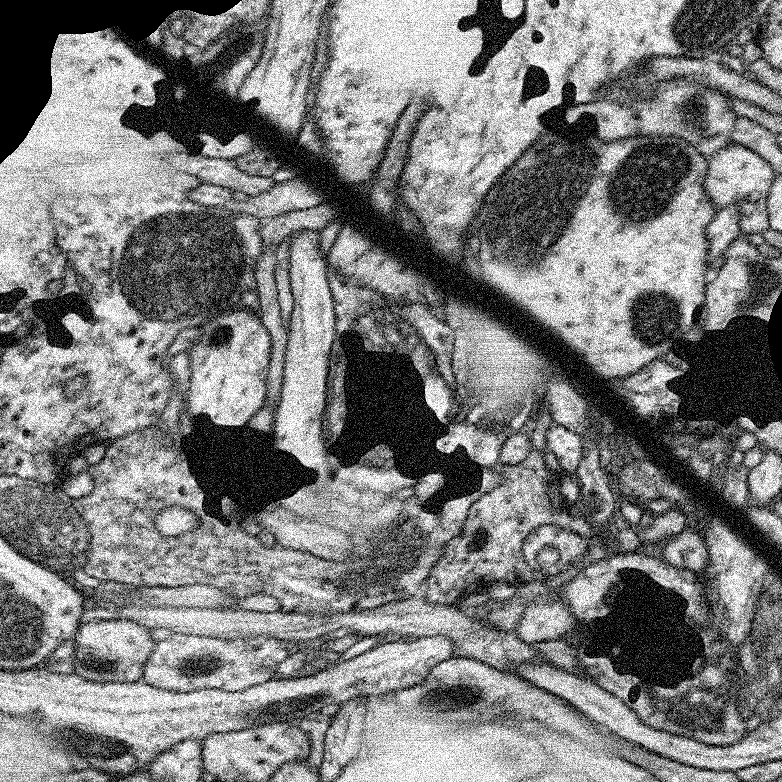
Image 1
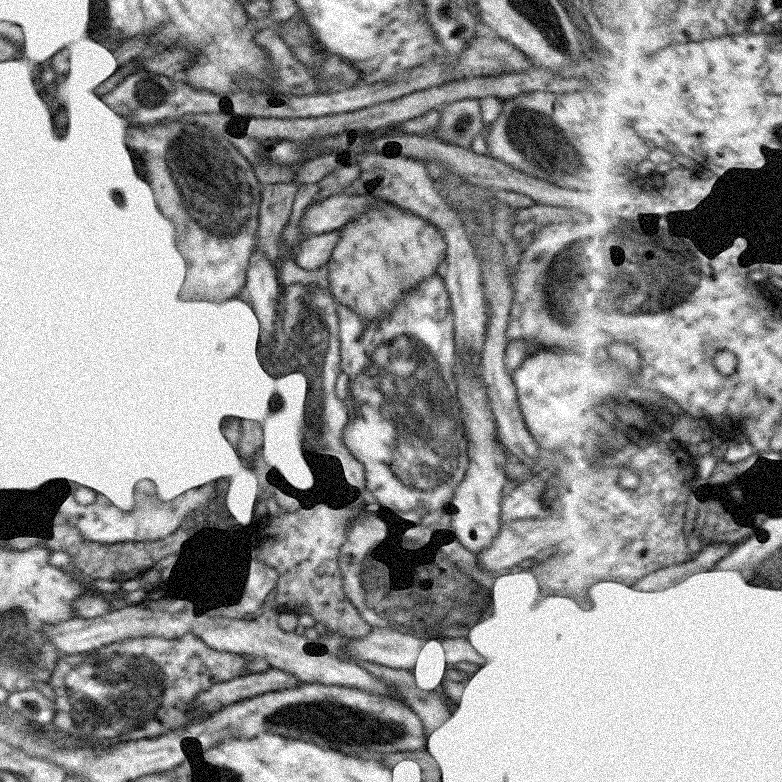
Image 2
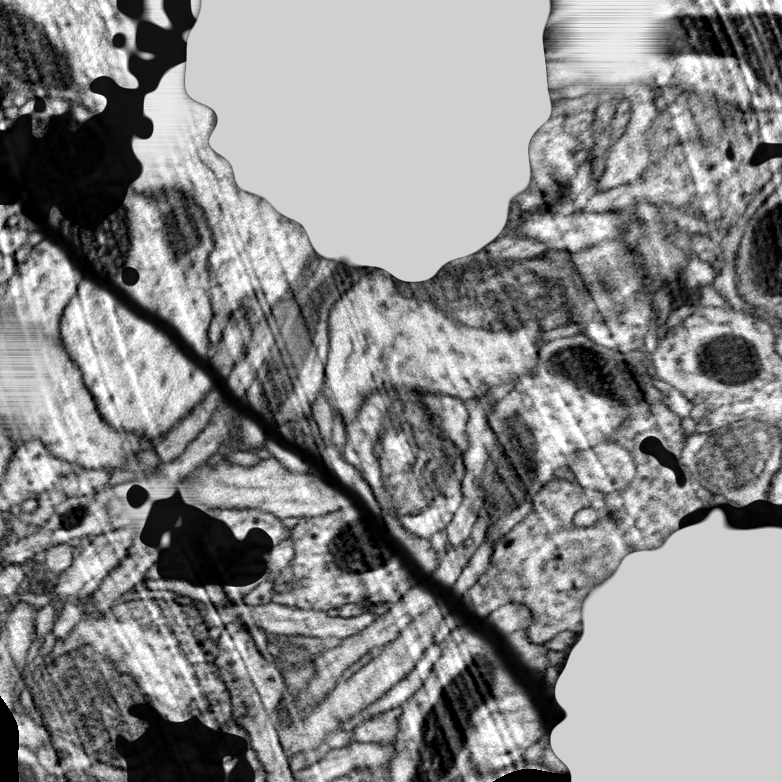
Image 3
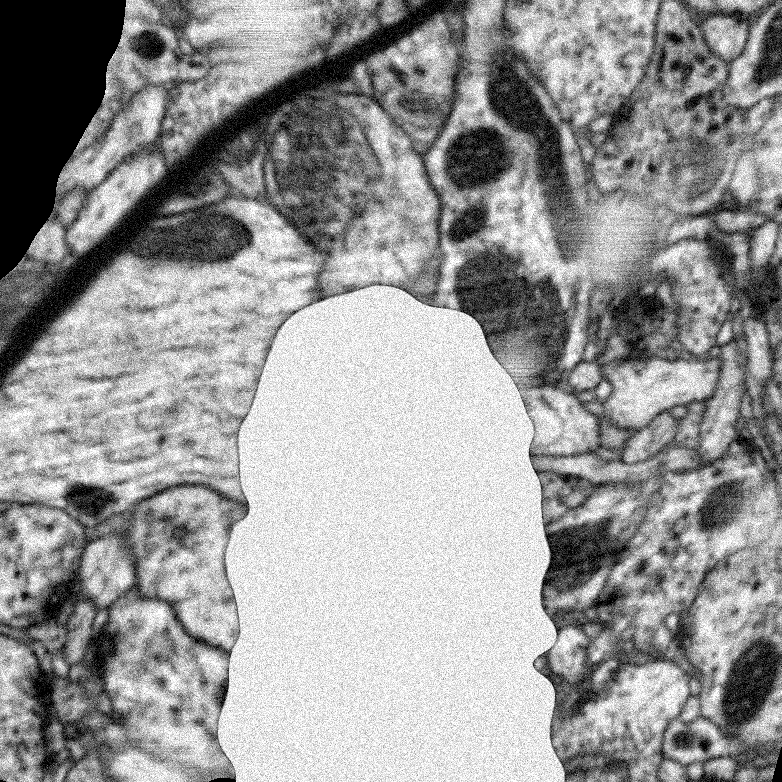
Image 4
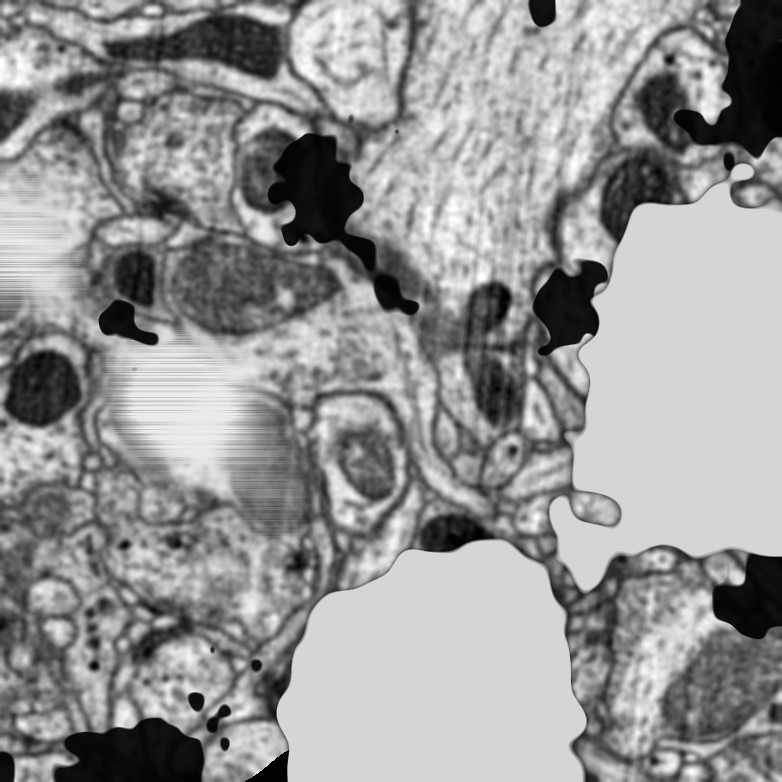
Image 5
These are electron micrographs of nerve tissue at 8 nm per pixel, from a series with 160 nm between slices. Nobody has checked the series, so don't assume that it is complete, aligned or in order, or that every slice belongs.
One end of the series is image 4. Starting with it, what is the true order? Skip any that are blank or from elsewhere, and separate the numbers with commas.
4, 5, 3, 1, 2

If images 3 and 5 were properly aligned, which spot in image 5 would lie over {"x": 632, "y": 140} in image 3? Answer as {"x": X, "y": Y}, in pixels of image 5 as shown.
{"x": 117, "y": 167}

